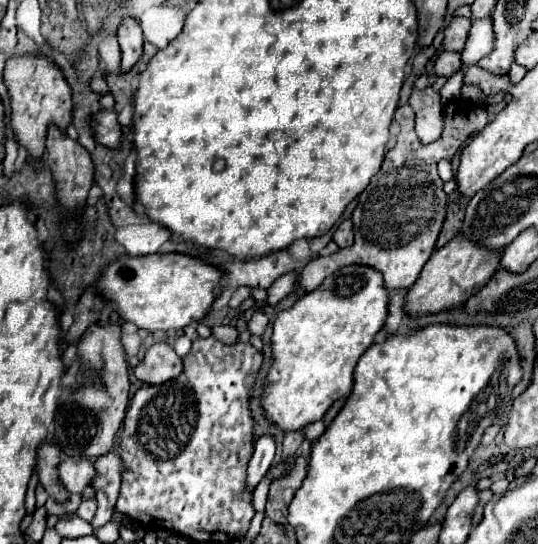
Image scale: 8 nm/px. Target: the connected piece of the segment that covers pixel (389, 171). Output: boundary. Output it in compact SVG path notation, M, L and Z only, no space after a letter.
M453 101L443 109L445 129L437 143L423 145L413 129L413 111L403 105L395 111L395 121L399 123L397 145L385 155L385 161L377 175L357 199L357 207L351 215L355 243L349 249L339 249L333 255L317 257L305 265L297 277L297 289L309 293L321 285L321 281L333 275L345 265L369 265L383 275L383 285L389 291L409 289L427 259L435 249L437 235L445 221L447 195L443 193L443 181L437 175L439 159L453 159L461 145L475 131L487 125L487 111L475 107L467 101Z

